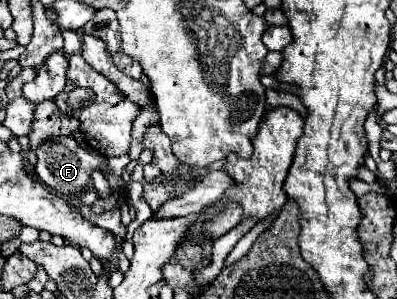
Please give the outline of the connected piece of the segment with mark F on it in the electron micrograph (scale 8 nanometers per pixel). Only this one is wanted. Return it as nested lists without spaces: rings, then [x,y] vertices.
[[[59,137],[59,139],[45,141],[39,147],[35,175],[47,189],[51,189],[59,195],[77,195],[83,189],[87,189],[87,185],[91,185],[91,173],[101,167],[105,167],[105,157],[101,153],[97,153],[95,149],[89,149],[89,147],[87,149],[77,147],[77,143],[71,137]]]

